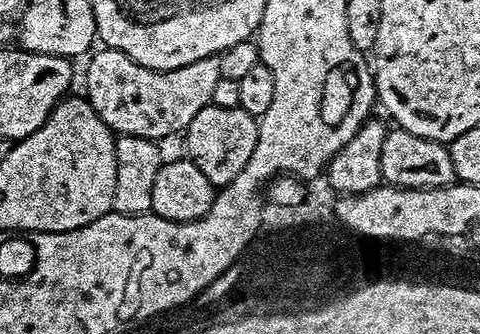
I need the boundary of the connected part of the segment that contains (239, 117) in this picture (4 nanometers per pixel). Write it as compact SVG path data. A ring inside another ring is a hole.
M211 103L204 107L204 111L200 111L200 115L196 115L196 119L192 119L192 123L186 128L184 140L185 156L196 163L196 167L200 167L204 175L208 175L215 187L221 187L236 179L236 175L244 171L244 163L252 159L252 151L258 142L258 121L243 109L216 107Z

